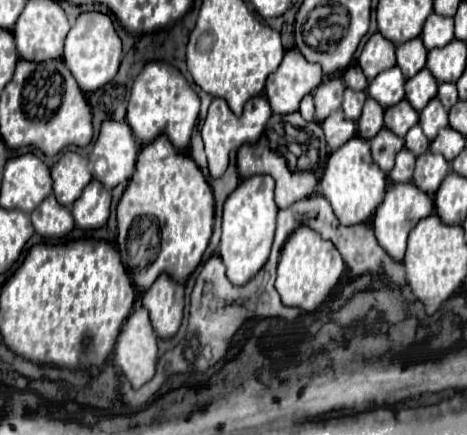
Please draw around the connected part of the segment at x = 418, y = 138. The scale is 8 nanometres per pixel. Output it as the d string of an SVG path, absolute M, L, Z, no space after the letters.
M415 125L415 127L411 127L409 129L409 133L405 135L405 149L409 149L413 155L423 155L427 149L429 149L429 139L425 137L425 133L421 131L421 127L419 125Z

